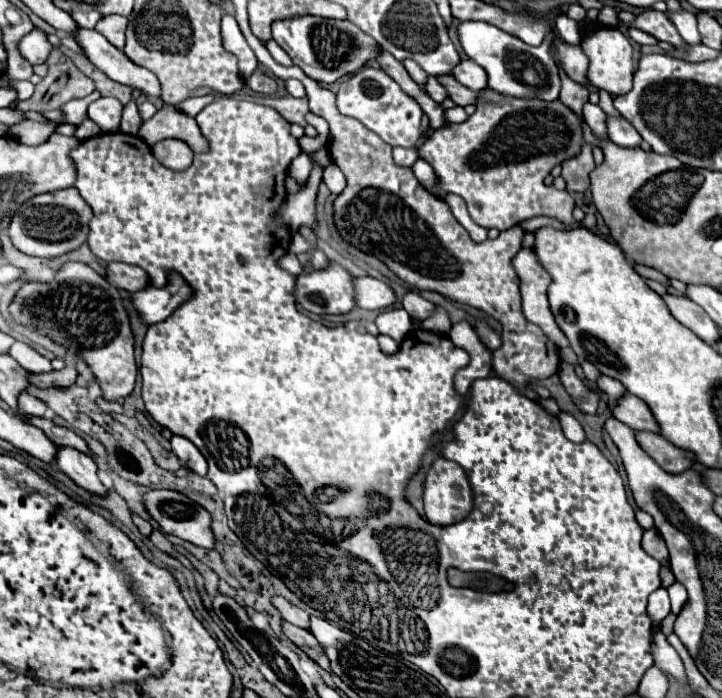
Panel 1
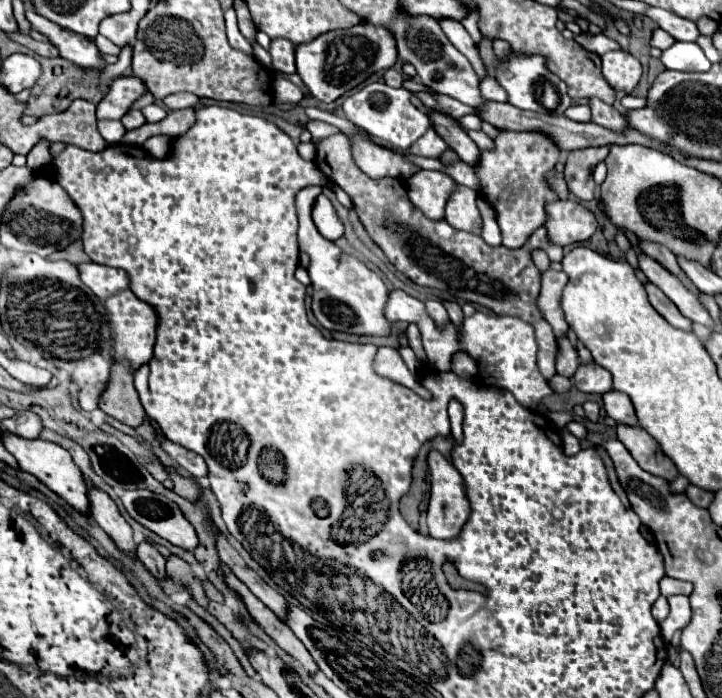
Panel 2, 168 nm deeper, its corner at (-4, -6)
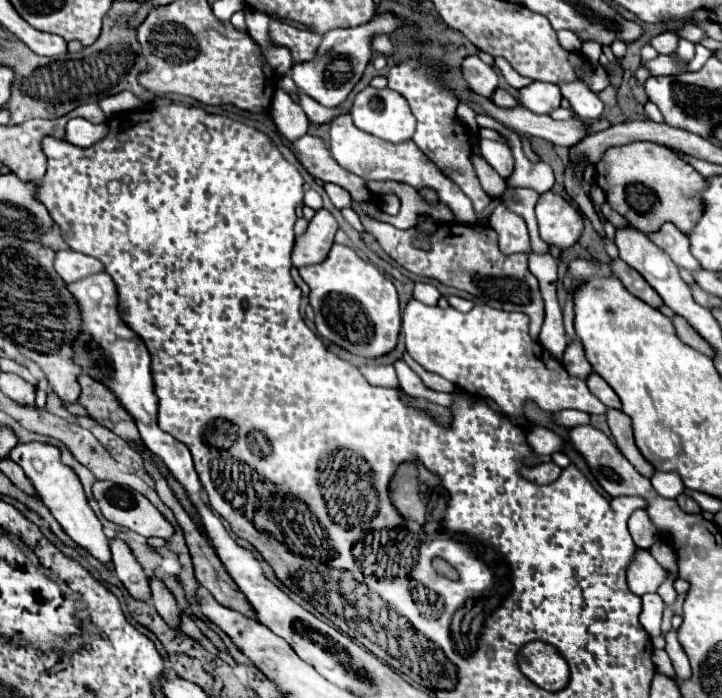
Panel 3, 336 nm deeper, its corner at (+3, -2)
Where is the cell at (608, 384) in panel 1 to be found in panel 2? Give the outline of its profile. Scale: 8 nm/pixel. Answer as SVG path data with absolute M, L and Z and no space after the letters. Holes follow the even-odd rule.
M589 363L589 365L581 365L573 377L575 385L579 391L583 393L609 393L613 391L613 383L611 383L611 373L607 373L603 367L599 367L597 363Z

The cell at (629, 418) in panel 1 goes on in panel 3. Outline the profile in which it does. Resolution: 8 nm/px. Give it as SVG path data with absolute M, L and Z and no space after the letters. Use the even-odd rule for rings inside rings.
M592 371L592 375L588 375L588 379L586 379L586 385L588 385L588 389L592 391L592 395L596 395L606 407L620 409L620 399L618 399L618 395L608 387L608 383L604 383L604 379L600 379L600 375L596 375L596 373Z

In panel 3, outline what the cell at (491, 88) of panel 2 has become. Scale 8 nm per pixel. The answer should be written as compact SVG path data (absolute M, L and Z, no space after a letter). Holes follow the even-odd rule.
M496 89L496 93L494 93L492 99L494 99L494 103L498 107L516 107L518 105L518 101L508 91L504 91L504 89Z

